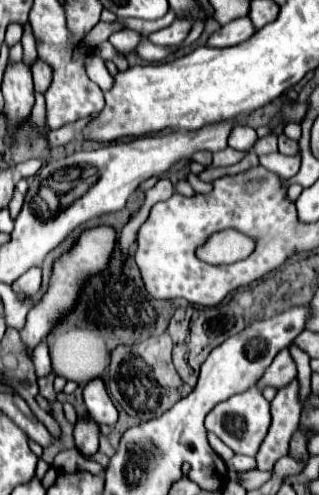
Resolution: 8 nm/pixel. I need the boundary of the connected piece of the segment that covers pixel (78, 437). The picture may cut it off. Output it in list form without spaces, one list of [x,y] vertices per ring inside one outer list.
[[[87,418],[75,424],[75,444],[83,456],[93,456],[99,448],[99,426]]]

